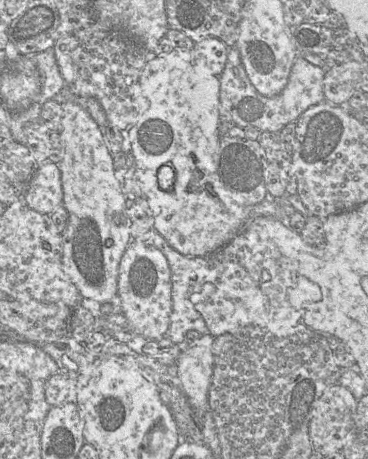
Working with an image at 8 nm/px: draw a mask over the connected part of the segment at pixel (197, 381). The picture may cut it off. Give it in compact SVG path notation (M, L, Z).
M209 333L182 347L176 359L178 377L192 409L201 415L208 410L208 391L213 375L213 341Z

